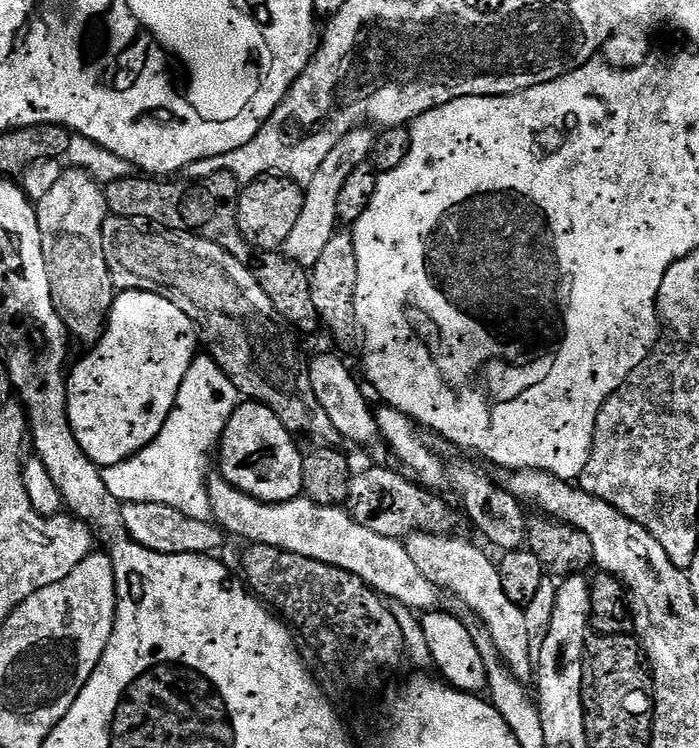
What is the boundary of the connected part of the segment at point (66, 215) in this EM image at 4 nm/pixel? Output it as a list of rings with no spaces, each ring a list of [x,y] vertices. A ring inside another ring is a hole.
[[[69,167],[61,171],[58,182],[46,194],[46,198],[35,201],[38,230],[42,234],[42,258],[46,258],[46,270],[50,278],[52,301],[60,313],[65,329],[81,340],[84,346],[95,345],[104,335],[108,314],[112,310],[114,289],[110,272],[106,266],[106,254],[102,250],[102,226],[110,213],[106,206],[104,188],[97,184],[80,168]]]

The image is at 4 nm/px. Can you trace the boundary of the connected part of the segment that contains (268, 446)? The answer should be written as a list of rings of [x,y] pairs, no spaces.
[[[240,402],[226,422],[218,443],[219,475],[230,486],[264,504],[281,504],[297,499],[304,491],[302,458],[293,433],[272,408],[264,404]]]

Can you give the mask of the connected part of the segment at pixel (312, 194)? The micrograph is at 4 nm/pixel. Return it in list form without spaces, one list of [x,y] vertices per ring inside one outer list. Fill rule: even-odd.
[[[361,126],[351,131],[329,154],[326,154],[326,159],[319,166],[317,174],[314,174],[306,185],[301,217],[298,218],[297,225],[290,230],[282,249],[284,254],[301,268],[310,270],[316,265],[326,250],[330,238],[336,234],[339,225],[337,218],[339,191],[342,190],[343,183],[350,178],[351,171],[369,161],[374,140],[375,131],[369,127]]]

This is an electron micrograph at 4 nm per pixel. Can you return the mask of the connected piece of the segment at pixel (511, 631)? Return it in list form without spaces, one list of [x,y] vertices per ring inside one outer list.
[[[414,532],[403,541],[406,554],[418,566],[422,578],[441,590],[453,592],[478,619],[484,623],[492,644],[496,647],[499,663],[503,664],[517,680],[528,682],[534,676],[534,654],[530,650],[530,634],[526,634],[524,609],[510,602],[502,591],[502,578],[495,559],[491,560],[482,549],[468,540],[458,540],[452,534],[435,536],[429,532]]]

